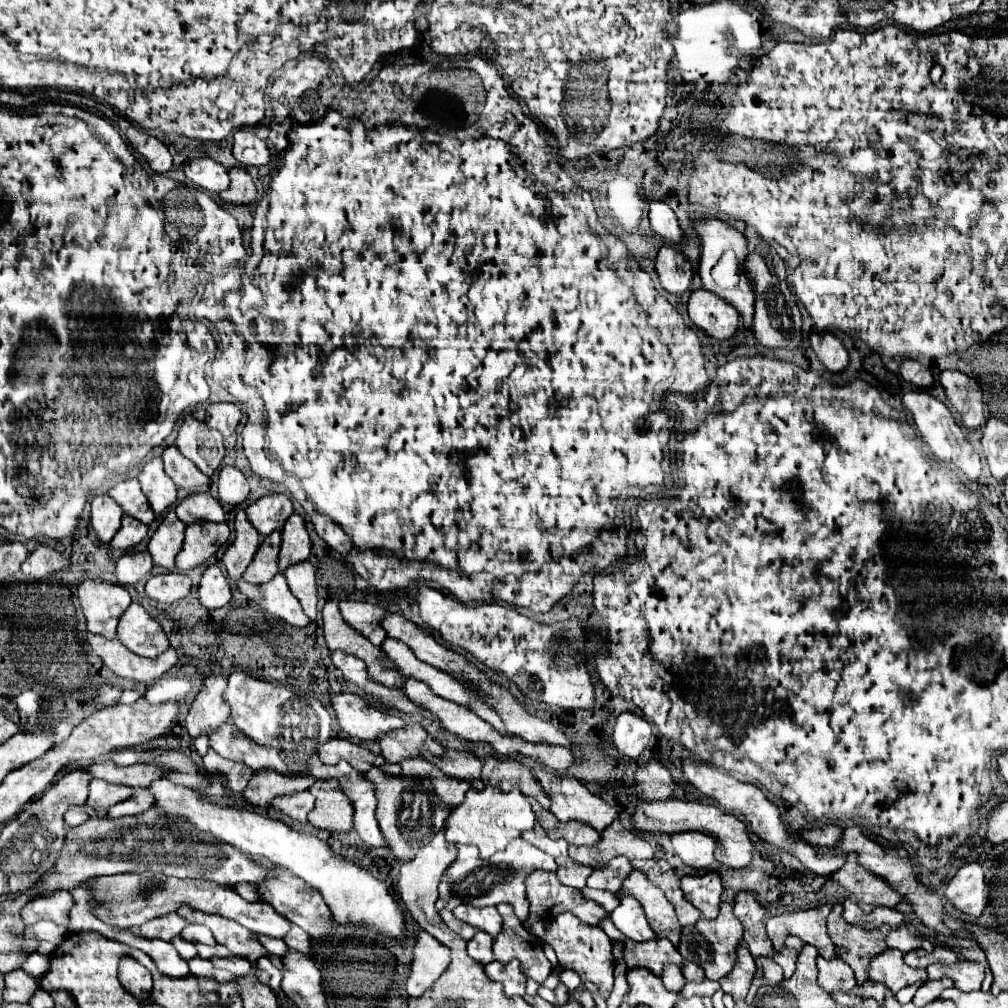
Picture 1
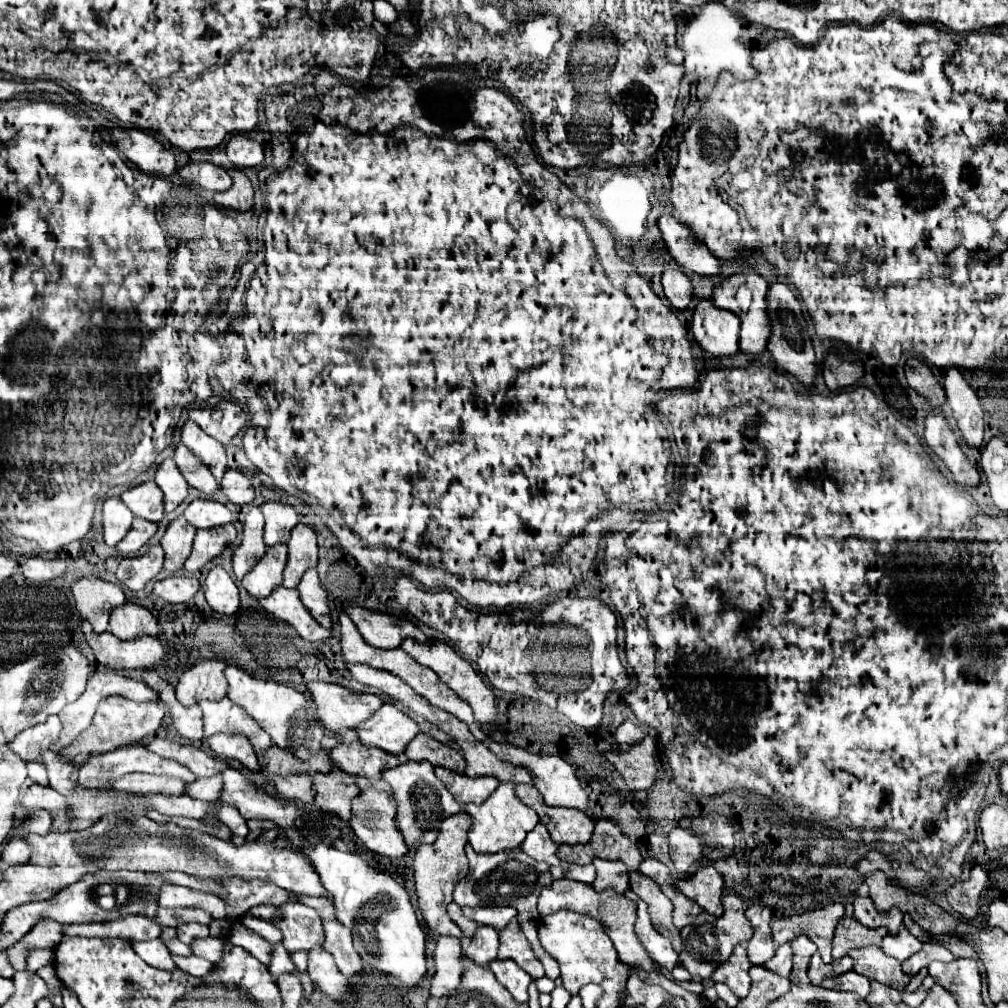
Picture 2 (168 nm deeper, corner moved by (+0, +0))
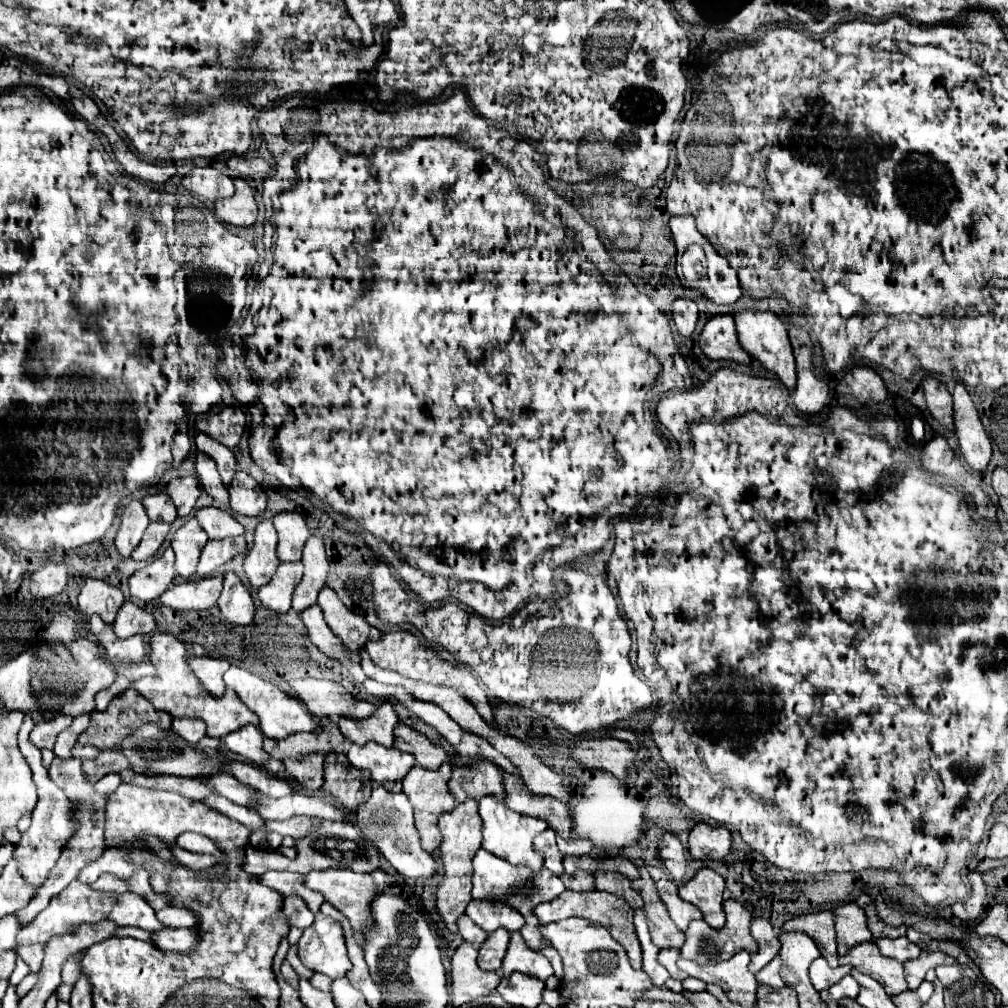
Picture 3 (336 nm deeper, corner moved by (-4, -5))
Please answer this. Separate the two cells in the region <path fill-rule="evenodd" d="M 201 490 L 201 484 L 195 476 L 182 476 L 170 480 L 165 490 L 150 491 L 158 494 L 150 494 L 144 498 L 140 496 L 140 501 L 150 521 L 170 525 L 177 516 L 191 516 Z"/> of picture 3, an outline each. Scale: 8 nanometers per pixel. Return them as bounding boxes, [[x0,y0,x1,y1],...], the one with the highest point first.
[[166,476,201,518],[140,490,177,525]]

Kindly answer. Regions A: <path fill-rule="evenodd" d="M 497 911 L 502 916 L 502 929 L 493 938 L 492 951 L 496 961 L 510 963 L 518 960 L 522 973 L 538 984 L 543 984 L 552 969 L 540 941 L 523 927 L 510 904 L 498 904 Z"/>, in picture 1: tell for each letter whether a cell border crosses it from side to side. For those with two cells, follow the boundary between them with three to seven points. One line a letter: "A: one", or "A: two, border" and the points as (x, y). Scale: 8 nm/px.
A: one

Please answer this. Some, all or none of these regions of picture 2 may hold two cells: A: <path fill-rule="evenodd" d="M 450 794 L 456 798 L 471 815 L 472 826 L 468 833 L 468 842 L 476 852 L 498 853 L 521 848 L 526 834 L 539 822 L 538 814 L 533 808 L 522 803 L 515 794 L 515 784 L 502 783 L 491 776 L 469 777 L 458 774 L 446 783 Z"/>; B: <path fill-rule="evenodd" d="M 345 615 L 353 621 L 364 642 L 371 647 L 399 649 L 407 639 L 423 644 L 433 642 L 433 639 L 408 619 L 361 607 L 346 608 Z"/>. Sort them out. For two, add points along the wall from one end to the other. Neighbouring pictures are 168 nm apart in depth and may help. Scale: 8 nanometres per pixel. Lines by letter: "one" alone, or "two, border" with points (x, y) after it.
A: two, border (501, 782), (481, 803), (470, 802), (463, 806)
B: one

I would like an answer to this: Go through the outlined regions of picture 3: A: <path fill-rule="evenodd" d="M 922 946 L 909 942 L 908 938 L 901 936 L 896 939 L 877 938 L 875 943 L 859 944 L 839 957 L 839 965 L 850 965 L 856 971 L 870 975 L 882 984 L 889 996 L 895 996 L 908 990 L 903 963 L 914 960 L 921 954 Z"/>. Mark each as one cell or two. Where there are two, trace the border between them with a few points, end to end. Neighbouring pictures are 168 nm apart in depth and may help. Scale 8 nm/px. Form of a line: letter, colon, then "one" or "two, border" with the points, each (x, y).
A: two, border (875, 942), (878, 949), (886, 957), (892, 957), (902, 963)

